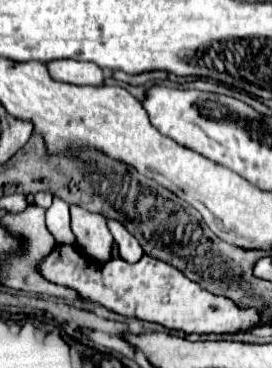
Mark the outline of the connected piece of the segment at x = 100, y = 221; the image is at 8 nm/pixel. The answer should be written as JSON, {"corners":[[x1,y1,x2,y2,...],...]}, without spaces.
{"corners":[[72,205,72,233,76,237,78,247,96,261,106,261,112,257,112,233,106,225,106,217,98,213,90,213,82,207]]}

